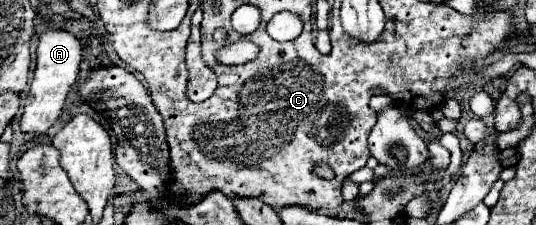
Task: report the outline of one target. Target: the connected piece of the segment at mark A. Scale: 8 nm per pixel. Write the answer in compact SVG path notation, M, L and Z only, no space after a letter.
M46 31L40 35L36 55L38 55L36 71L34 71L34 79L30 83L24 113L20 119L20 131L30 135L44 135L56 123L62 111L64 99L78 77L78 67L82 61L82 45L68 31Z

